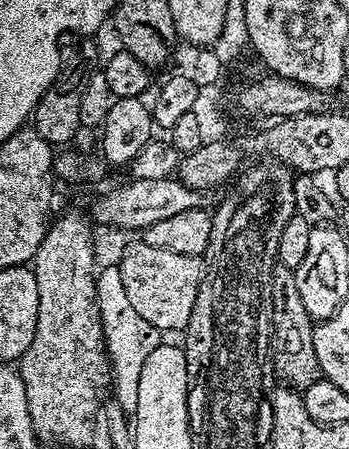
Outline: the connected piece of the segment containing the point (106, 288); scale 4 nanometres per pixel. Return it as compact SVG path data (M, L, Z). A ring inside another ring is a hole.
M111 265L98 272L95 277L95 304L99 306L99 320L103 326L103 339L107 342L107 358L111 360L113 392L122 410L134 412L137 405L137 391L141 369L145 359L161 343L161 333L149 321L145 321L142 311L129 305L129 293L125 293L125 281L121 281L118 266Z

